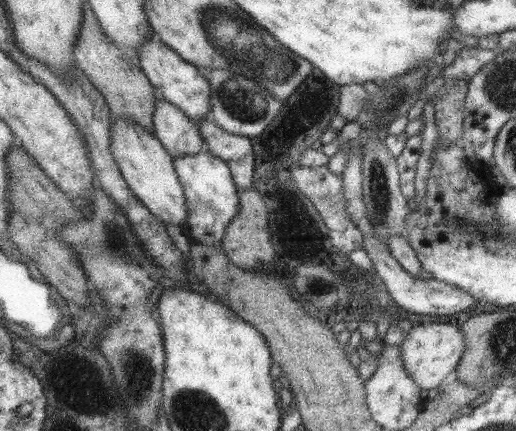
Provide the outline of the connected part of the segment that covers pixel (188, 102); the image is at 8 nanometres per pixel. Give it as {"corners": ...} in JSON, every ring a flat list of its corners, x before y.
{"corners":[[152,37,145,45,137,50,140,70,147,80,154,86,158,96,167,100,169,104,177,106,187,118,197,122,206,118,211,110,209,103,209,83,203,77,198,67,183,60,171,48,162,44,156,37]]}

